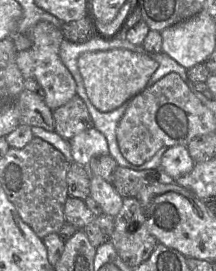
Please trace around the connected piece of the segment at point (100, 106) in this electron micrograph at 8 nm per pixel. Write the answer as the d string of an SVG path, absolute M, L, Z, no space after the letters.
M115 48L105 51L84 52L77 59L86 93L100 112L111 112L143 91L159 64L148 55Z

